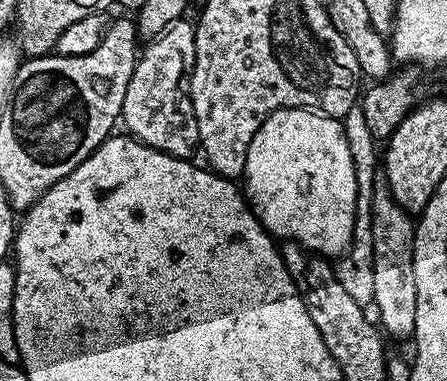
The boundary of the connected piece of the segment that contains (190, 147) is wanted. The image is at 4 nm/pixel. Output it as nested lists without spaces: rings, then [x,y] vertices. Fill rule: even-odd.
[[[179,20],[173,22],[158,38],[149,39],[150,46],[137,55],[132,80],[128,80],[128,92],[124,92],[121,125],[126,125],[125,133],[131,138],[143,142],[145,146],[156,148],[168,156],[176,156],[187,160],[193,159],[199,153],[198,125],[192,108],[192,100],[188,89],[188,75],[194,67],[196,56],[196,40],[194,39],[195,23]]]

